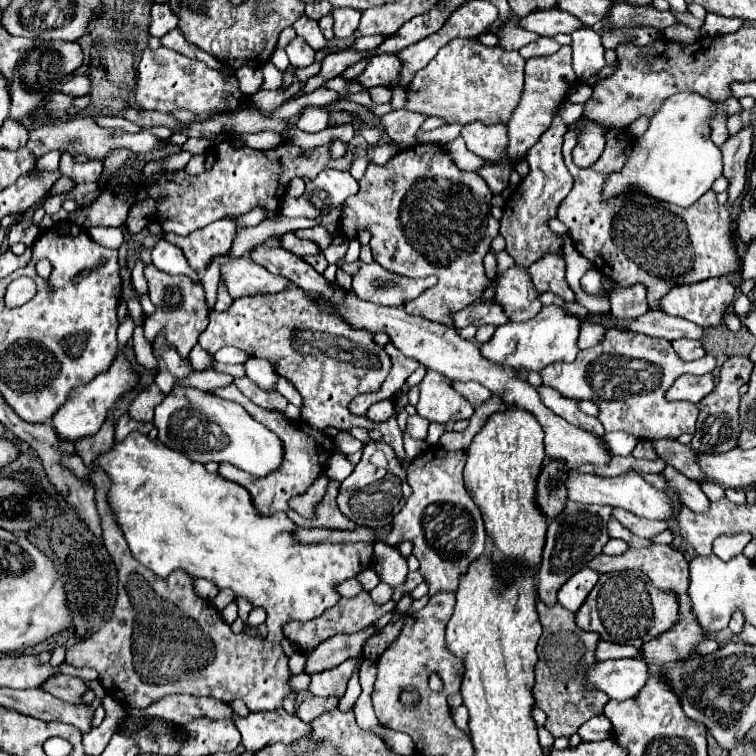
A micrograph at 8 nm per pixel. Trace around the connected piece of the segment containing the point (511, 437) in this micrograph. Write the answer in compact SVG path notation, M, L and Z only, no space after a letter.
M518 407L492 413L468 447L464 487L482 511L486 531L494 539L496 551L492 551L492 555L496 561L516 559L524 565L540 565L546 517L534 505L534 487L544 455L542 425L530 411Z

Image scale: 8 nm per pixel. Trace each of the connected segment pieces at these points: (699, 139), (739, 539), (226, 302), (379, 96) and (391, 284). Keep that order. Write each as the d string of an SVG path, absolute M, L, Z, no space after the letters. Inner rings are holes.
M694 91L676 93L666 99L650 119L648 131L636 141L624 169L608 177L604 195L610 197L626 189L638 189L678 207L690 207L722 175L722 153L710 139L710 115L720 109L726 115L732 115L740 113L742 107L734 97L726 99L726 103L710 103L710 99L704 99L704 95Z
M738 533L732 537L718 537L714 541L714 555L718 555L722 561L732 559L734 555L740 555L742 549L750 543L750 535L748 533Z
M220 283L220 285L218 285L218 299L216 299L214 309L216 309L216 311L224 311L224 309L228 309L228 307L230 307L230 303L232 303L232 299L230 299L230 295L228 295L226 287Z
M372 87L370 97L374 99L374 103L388 103L392 97L392 91L388 87Z
M362 263L360 271L352 277L352 291L364 299L378 305L402 305L408 299L418 297L426 287L432 287L436 283L434 277L421 279L406 279L400 275L394 275L380 267L378 263L366 265Z

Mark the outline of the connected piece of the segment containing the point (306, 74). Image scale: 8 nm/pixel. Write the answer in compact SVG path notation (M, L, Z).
M315 61L312 65L306 67L306 68L297 68L294 72L294 78L306 82L310 77L316 75L321 68L321 63Z

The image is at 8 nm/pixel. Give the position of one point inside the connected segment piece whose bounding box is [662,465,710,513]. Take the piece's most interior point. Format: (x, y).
(692, 496)

